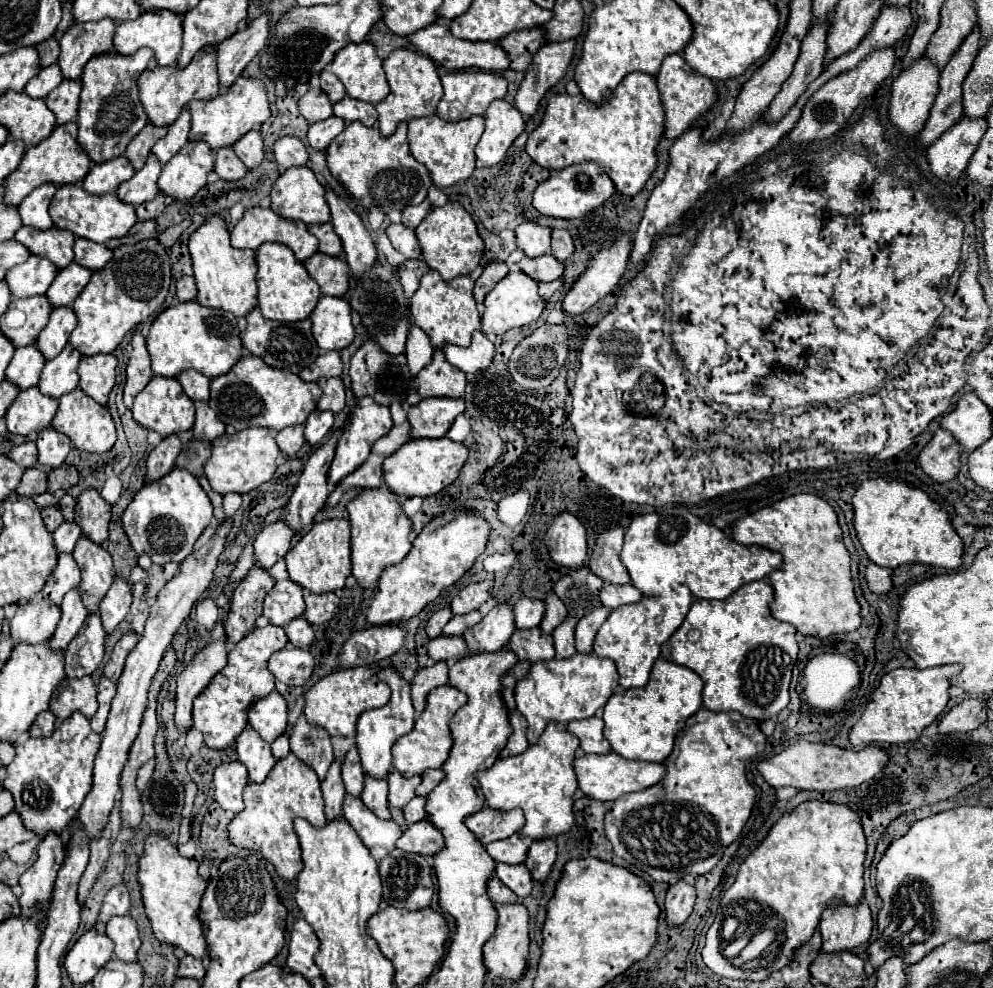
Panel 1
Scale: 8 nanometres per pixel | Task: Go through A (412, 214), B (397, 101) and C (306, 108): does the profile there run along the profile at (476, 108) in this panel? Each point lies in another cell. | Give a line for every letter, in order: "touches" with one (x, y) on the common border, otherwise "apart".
A: apart
B: touches (441, 95)
C: apart

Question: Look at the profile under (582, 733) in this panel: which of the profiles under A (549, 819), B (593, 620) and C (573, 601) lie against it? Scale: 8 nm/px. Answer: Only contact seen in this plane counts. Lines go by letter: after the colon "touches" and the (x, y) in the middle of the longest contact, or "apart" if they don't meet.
A: touches (574, 735)
B: apart
C: apart

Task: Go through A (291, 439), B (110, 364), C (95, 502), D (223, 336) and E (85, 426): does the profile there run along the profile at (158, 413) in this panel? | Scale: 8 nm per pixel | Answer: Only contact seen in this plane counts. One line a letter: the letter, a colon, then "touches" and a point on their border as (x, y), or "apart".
A: apart
B: apart
C: apart
D: touches (164, 377)
E: apart

